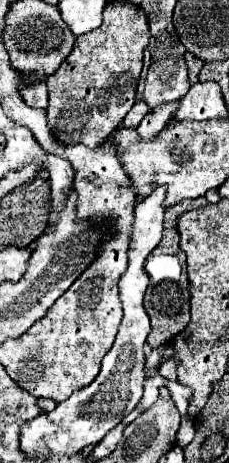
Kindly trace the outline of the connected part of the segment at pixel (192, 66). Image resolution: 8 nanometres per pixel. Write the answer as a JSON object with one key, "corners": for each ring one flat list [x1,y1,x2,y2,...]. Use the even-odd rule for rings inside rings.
{"corners":[[191,53,185,55,185,61,187,61,187,71,189,71,189,83,193,85,193,83,199,81,197,75,199,75,199,71,201,71,201,67,203,67,203,61,201,61,201,59,195,59]]}

